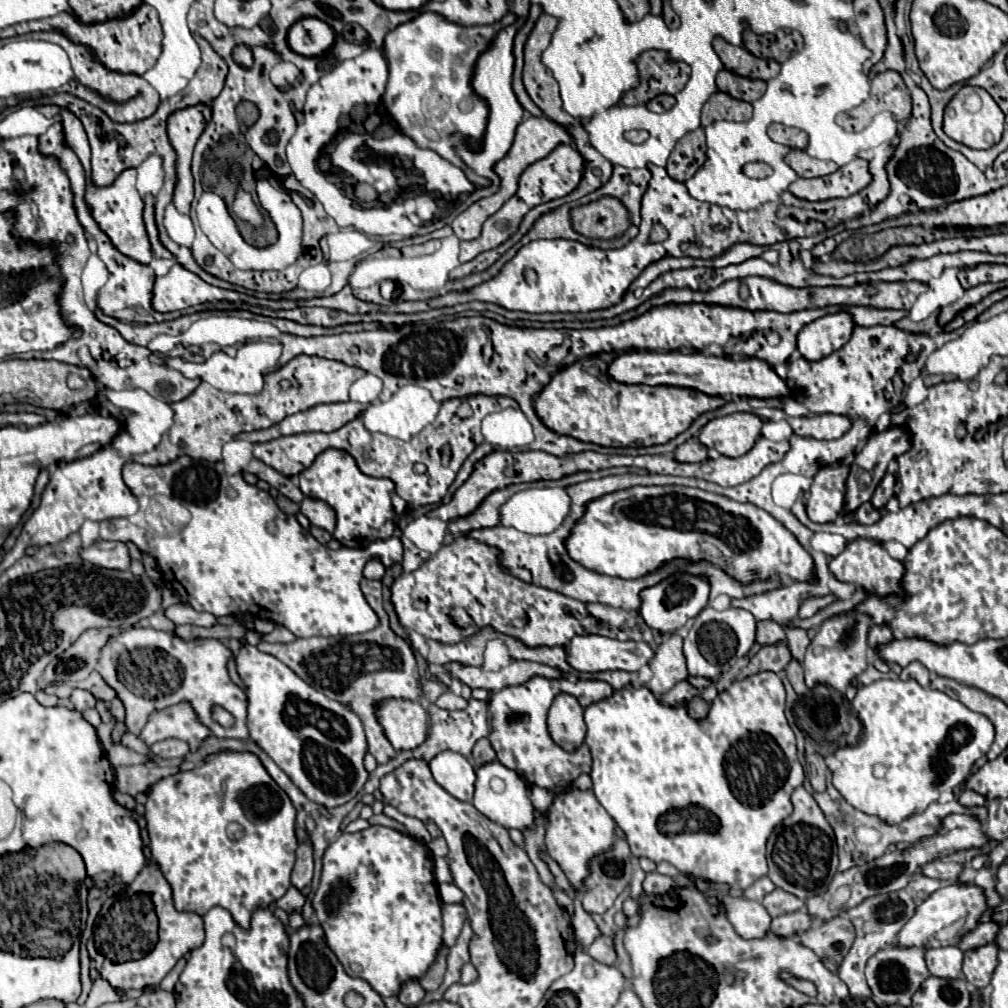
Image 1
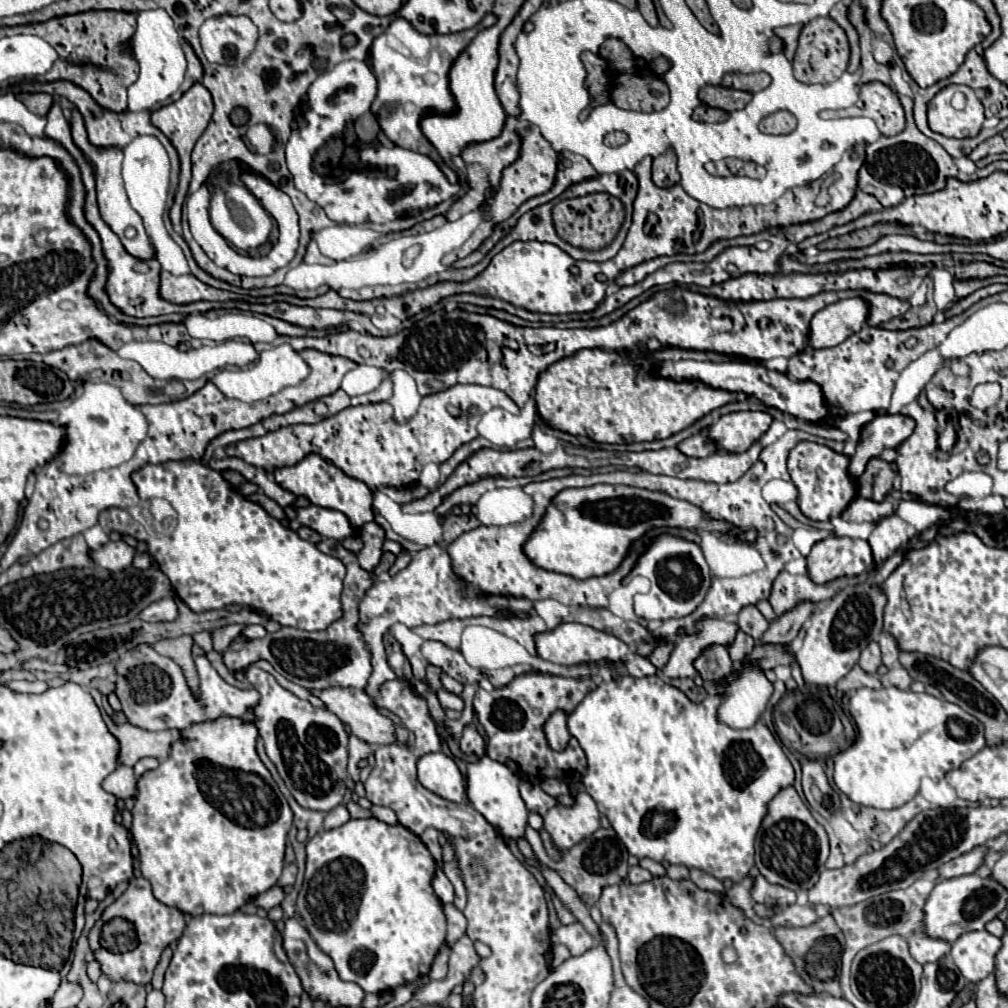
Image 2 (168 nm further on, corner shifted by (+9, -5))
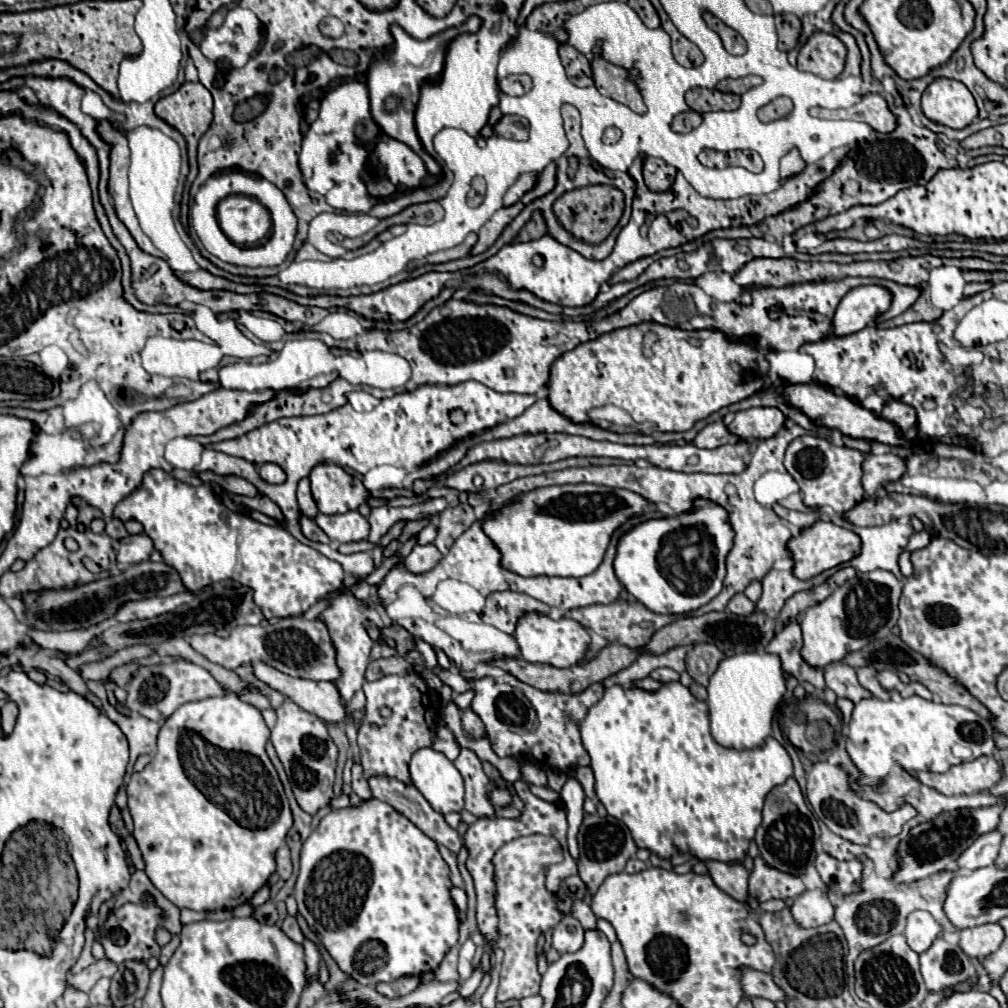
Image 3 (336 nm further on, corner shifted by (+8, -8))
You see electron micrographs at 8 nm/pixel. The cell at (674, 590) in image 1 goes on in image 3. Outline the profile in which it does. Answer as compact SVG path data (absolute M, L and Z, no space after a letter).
M699 500L699 508L695 508L691 516L683 514L677 518L647 520L635 526L631 532L627 532L617 546L615 574L619 582L625 586L625 590L633 594L649 610L657 614L685 616L705 606L711 598L715 598L721 592L721 584L725 578L725 556L731 550L731 540L733 532L727 524L727 512L723 512L723 508L715 508L715 504L703 504L703 500Z

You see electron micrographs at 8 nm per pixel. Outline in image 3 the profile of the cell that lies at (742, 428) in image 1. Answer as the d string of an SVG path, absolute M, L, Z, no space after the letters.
M749 408L737 412L727 428L741 440L761 440L775 436L783 428L783 422L785 416L777 408Z

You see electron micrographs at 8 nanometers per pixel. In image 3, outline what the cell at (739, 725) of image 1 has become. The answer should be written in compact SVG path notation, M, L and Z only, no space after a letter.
M679 682L663 684L657 692L647 692L643 688L637 688L637 686L625 688L625 686L615 684L615 686L607 688L603 698L587 710L587 716L579 722L579 730L581 730L583 746L591 756L591 768L595 774L595 794L597 794L599 802L607 808L609 816L613 816L615 820L623 822L629 828L629 832L631 832L631 836L639 848L645 848L663 860L671 858L671 852L675 850L679 854L691 854L693 858L697 858L701 862L719 860L725 864L743 864L743 860L749 852L749 844L753 840L755 828L761 824L761 806L763 806L765 796L775 786L781 786L789 776L793 776L791 758L789 758L787 750L773 736L769 736L763 742L763 746L753 748L753 750L735 750L735 748L725 748L725 746L717 744L709 732L709 706L705 702L699 702L695 696L691 696L689 688L685 688Z

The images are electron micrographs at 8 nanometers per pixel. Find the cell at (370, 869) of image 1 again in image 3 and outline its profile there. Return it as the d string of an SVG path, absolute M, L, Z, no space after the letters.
M371 798L363 802L361 808L345 808L345 810L333 810L327 814L321 824L313 830L313 834L303 842L301 850L301 868L299 878L295 884L295 900L299 906L299 914L307 920L309 930L317 936L317 940L323 944L323 948L329 952L329 956L337 962L337 966L351 978L355 978L359 984L375 986L379 982L395 982L403 976L419 976L427 972L435 972L443 956L449 952L451 946L457 944L459 938L459 918L457 908L449 896L451 880L449 880L449 868L443 862L443 858L437 852L437 846L431 838L427 838L417 826L413 826L403 814L393 810L389 804Z

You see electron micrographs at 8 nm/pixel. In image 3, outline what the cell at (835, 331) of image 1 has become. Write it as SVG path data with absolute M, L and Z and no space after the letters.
M859 286L847 292L831 320L833 336L849 336L875 324L877 316L889 308L889 302L891 294L883 286Z

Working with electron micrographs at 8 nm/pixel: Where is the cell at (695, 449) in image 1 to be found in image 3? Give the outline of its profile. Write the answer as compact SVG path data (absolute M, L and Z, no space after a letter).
M713 422L709 426L705 426L697 438L693 440L693 444L697 448L719 448L723 444L731 444L735 438L727 432L725 424L723 422Z

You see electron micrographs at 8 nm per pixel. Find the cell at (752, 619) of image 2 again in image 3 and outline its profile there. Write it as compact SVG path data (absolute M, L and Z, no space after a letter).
M739 594L739 596L733 596L731 598L731 604L727 606L733 614L737 616L751 616L753 612L757 612L757 604L753 604L745 594Z

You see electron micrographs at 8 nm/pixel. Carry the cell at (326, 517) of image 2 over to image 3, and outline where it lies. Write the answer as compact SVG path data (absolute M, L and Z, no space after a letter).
M345 512L335 516L317 514L313 520L335 542L355 542L369 536L369 522L359 512Z

